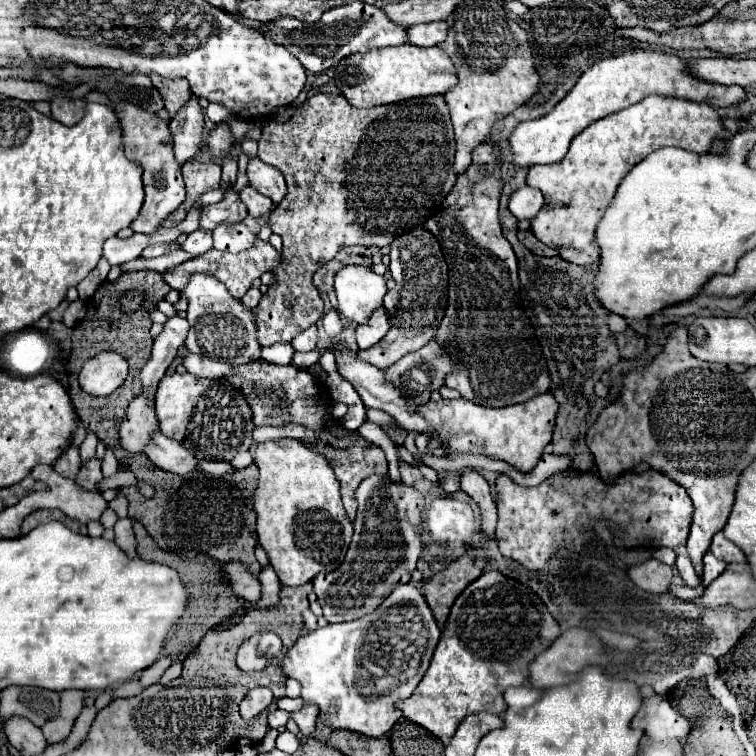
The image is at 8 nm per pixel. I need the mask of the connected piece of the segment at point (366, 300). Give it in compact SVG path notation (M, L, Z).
M346 266L334 278L338 298L338 314L344 324L366 324L374 308L382 304L386 278L374 274L366 266Z

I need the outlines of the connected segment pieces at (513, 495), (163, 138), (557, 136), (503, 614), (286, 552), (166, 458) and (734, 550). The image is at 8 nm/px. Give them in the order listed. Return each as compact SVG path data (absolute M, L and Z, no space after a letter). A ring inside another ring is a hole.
M658 470L628 472L616 484L602 484L594 474L578 474L576 478L554 474L540 486L524 488L514 484L506 474L496 480L498 490L498 528L496 538L500 552L528 570L540 572L546 568L546 560L556 554L560 546L580 550L586 544L586 530L592 528L594 518L604 518L618 524L624 532L622 538L614 538L616 546L638 548L640 544L660 548L668 546L676 552L676 568L686 586L696 588L700 578L694 572L686 550L686 538L692 520L692 500L686 490L664 476Z
M110 96L110 100L118 106L118 118L124 130L124 150L126 156L134 162L138 162L144 170L144 204L142 210L138 214L138 220L134 220L130 224L130 228L134 232L140 234L152 234L156 230L160 230L162 222L182 204L186 192L184 192L184 180L182 180L182 172L180 172L180 164L174 158L174 148L172 148L172 136L168 130L168 124L160 118L160 116L150 116L150 112L142 112L142 108L118 100L118 96Z
M628 50L620 56L602 58L594 66L590 66L572 90L542 118L518 122L512 130L508 142L512 148L512 160L516 168L530 168L536 164L556 164L560 162L570 142L576 134L580 134L590 122L596 122L612 112L628 108L650 94L666 94L674 98L684 98L692 102L706 102L716 108L726 108L730 104L738 104L746 98L746 92L740 86L720 86L708 84L692 78L676 54L648 52L648 50Z
M498 570L484 572L470 588L466 588L454 602L452 612L448 616L448 624L442 630L438 648L434 650L430 668L426 670L426 676L416 686L414 694L406 700L398 700L396 708L404 712L404 716L422 728L430 730L436 738L442 740L442 744L450 744L458 724L474 712L492 712L502 714L506 710L506 704L502 700L502 694L510 686L522 686L526 682L526 672L530 660L544 652L556 638L560 636L560 626L554 620L554 616L548 612L546 604L540 600L540 596L530 590L526 584L522 584L516 578L508 578Z
M280 438L268 440L256 446L254 464L258 466L258 488L254 490L254 512L256 512L256 534L258 542L266 550L272 568L276 570L280 584L300 586L320 572L336 570L348 550L352 538L352 524L346 516L346 510L340 500L340 484L328 466L328 460L322 460L316 452L310 452L302 442Z
M160 430L152 432L152 438L148 440L144 454L158 468L180 474L180 476L184 476L196 468L196 458L190 456L190 452L186 452L186 448L182 448L182 444L166 438Z
M718 532L718 534L714 536L714 540L712 540L712 544L710 544L710 552L712 552L718 560L728 562L728 564L730 564L730 562L746 562L746 554L744 554L736 544L732 544L730 540L726 540L722 532Z

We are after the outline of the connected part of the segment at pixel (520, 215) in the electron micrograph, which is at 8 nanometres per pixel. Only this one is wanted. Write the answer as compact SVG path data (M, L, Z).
M530 186L518 188L512 198L510 198L510 212L518 218L518 220L532 220L540 208L544 204L542 192Z

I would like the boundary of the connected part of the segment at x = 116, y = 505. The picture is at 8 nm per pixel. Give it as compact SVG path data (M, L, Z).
M118 490L118 494L116 494L116 498L108 502L108 506L110 506L112 510L116 510L116 514L118 514L120 518L128 516L128 500L124 498L124 494L122 494L120 490Z

